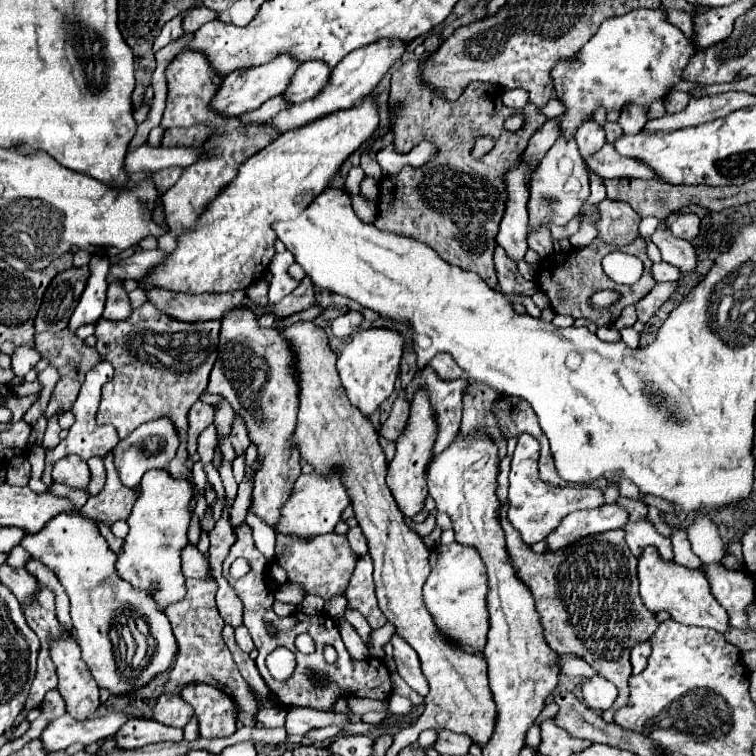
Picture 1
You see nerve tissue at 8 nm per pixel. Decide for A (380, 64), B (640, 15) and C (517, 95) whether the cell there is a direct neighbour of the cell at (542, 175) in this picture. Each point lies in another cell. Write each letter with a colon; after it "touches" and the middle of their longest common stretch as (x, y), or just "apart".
A: apart
B: touches (566, 138)
C: apart

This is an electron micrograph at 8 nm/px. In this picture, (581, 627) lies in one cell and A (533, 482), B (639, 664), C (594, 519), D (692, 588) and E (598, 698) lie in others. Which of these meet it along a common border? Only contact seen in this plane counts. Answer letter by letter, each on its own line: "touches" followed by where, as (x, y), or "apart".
A: touches (515, 527)
B: touches (630, 654)
C: touches (584, 536)
D: touches (639, 591)
E: touches (616, 689)

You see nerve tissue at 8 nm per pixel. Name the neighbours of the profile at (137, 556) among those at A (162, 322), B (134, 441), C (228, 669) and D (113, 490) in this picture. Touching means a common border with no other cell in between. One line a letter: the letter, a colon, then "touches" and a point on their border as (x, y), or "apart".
A: touches (177, 479)
B: touches (149, 471)
C: touches (182, 598)
D: touches (132, 508)

